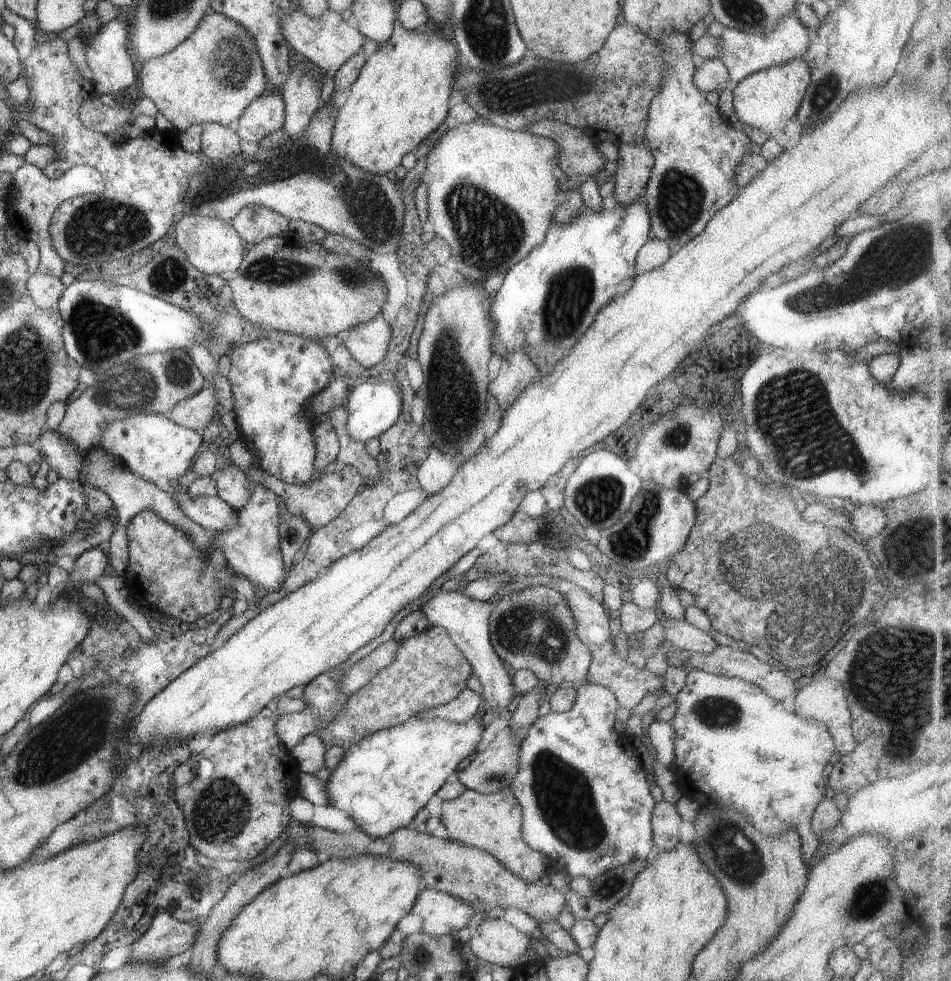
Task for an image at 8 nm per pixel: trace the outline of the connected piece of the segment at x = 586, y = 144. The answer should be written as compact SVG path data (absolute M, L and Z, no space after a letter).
M545 118L527 125L524 130L555 141L558 146L556 164L561 176L584 179L604 168L602 154L581 129Z

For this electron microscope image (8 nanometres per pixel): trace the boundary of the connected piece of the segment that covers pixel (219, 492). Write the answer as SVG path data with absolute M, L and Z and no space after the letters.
M220 453L220 456L219 465L213 476L216 496L234 511L238 511L249 502L252 491L246 488L246 474L226 460L223 454Z

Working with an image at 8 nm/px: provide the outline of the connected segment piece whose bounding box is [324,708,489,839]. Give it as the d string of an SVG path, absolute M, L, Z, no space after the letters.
M479 708L467 721L457 724L440 718L423 721L413 716L399 725L381 729L361 739L345 749L345 754L324 783L328 805L343 811L353 822L353 827L359 828L376 839L387 836L395 829L407 826L431 795L438 794L447 776L456 772L457 764L470 755L479 744L481 732L488 720L483 708Z

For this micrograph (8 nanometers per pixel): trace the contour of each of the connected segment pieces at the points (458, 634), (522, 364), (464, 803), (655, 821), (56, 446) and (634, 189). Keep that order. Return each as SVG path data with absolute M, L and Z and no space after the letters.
M437 591L431 598L422 604L422 611L431 625L442 626L453 644L463 653L471 665L482 689L483 708L489 711L492 708L505 708L515 694L511 678L499 657L495 654L488 637L488 618L493 606L490 601L470 599L459 591Z
M512 351L500 364L494 380L487 385L486 392L496 400L499 408L505 412L523 389L540 379L540 372L527 358L524 351Z
M509 788L487 794L465 789L456 797L443 798L439 808L440 822L451 841L487 852L522 881L532 883L548 875L549 859L542 852L530 849L521 836L521 807Z
M659 801L653 805L650 825L652 828L652 847L646 861L651 861L659 851L668 851L679 840L679 822L681 818L675 809L675 804Z
M57 431L40 432L35 447L45 456L48 466L65 480L78 481L78 470L83 458L74 445L65 440Z
M644 142L618 147L614 176L614 193L611 202L630 205L637 201L650 177L654 165L653 155Z

